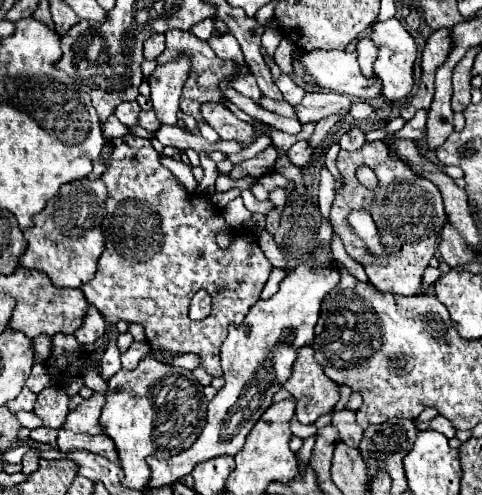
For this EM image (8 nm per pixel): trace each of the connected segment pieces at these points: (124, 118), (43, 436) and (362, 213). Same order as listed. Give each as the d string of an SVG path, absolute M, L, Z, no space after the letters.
M124 102L114 110L114 116L126 126L134 126L138 120L138 112L140 112L138 102Z
M42 426L32 430L30 432L30 438L39 442L48 443L52 446L55 446L58 432L59 430L57 429Z
M366 208L362 210L352 210L348 214L348 224L352 226L352 230L364 240L366 248L376 254L376 256L388 256L388 248L384 246L384 242L380 240L380 234L378 234L378 228L370 216L370 212Z

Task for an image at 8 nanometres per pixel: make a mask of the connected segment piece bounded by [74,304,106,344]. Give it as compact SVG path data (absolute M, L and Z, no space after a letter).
M88 308L84 320L82 320L82 326L74 332L74 336L82 342L82 344L92 344L94 340L98 340L102 334L104 334L104 328L106 328L106 322L104 318L100 316L100 312L96 312L96 308Z

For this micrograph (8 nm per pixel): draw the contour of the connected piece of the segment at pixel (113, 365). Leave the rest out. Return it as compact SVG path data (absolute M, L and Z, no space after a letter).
M110 340L104 354L102 354L102 360L100 360L100 366L102 366L102 376L114 376L122 366L120 366L120 350L116 346L116 340Z

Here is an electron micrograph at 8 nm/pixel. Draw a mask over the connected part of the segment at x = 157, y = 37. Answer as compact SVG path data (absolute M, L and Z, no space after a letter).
M152 34L144 42L144 58L146 60L156 60L162 50L164 50L164 34Z

